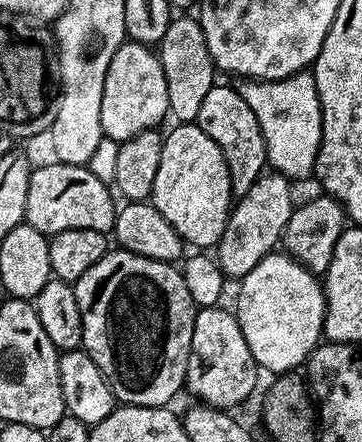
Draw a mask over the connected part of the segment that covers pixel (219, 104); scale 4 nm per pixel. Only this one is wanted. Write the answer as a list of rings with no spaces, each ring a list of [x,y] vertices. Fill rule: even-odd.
[[[217,84],[209,88],[204,102],[201,103],[197,125],[205,132],[205,136],[209,136],[209,140],[213,140],[213,144],[217,144],[217,148],[221,148],[221,156],[225,156],[225,164],[229,164],[232,195],[236,199],[245,196],[245,192],[253,188],[253,184],[268,165],[261,124],[257,124],[257,116],[253,116],[253,108],[245,104],[245,100],[234,85],[231,87]]]

